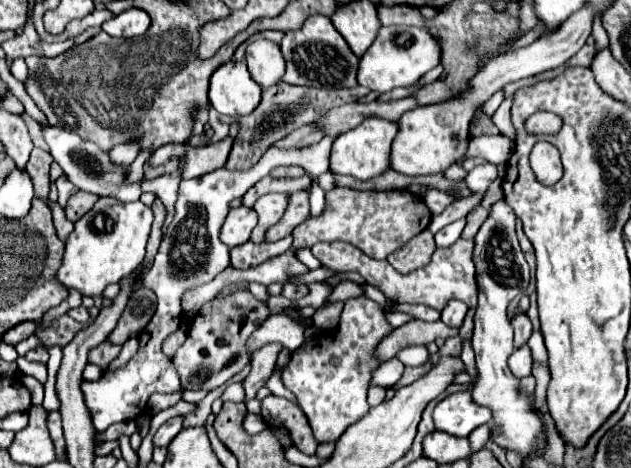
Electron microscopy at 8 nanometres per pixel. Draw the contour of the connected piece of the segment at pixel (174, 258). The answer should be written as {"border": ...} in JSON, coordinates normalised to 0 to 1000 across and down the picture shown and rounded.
{"border":[[[510,295],[504,308],[491,316],[428,316],[418,325],[415,342],[403,350],[403,359],[393,359],[390,368],[365,368],[361,359],[349,359],[339,368],[330,368],[323,376],[288,385],[282,397],[282,427],[276,436],[276,466],[257,509],[257,521],[250,530],[244,568],[228,594],[228,611],[238,615],[250,632],[250,658],[235,697],[219,718],[222,744],[216,761],[190,791],[184,795],[165,795],[158,812],[130,816],[130,838],[136,868],[146,885],[149,915],[155,923],[165,923],[174,906],[193,902],[193,897],[212,897],[235,872],[235,850],[244,838],[279,838],[285,833],[282,795],[273,778],[273,769],[257,752],[257,731],[279,705],[285,705],[288,684],[288,632],[301,615],[320,611],[333,603],[342,585],[358,577],[365,568],[365,530],[352,521],[349,513],[349,483],[361,457],[361,436],[387,419],[412,380],[418,380],[431,359],[437,355],[460,355],[472,350],[479,355],[494,380],[504,380],[507,372],[523,363],[523,312],[526,295]]]}

